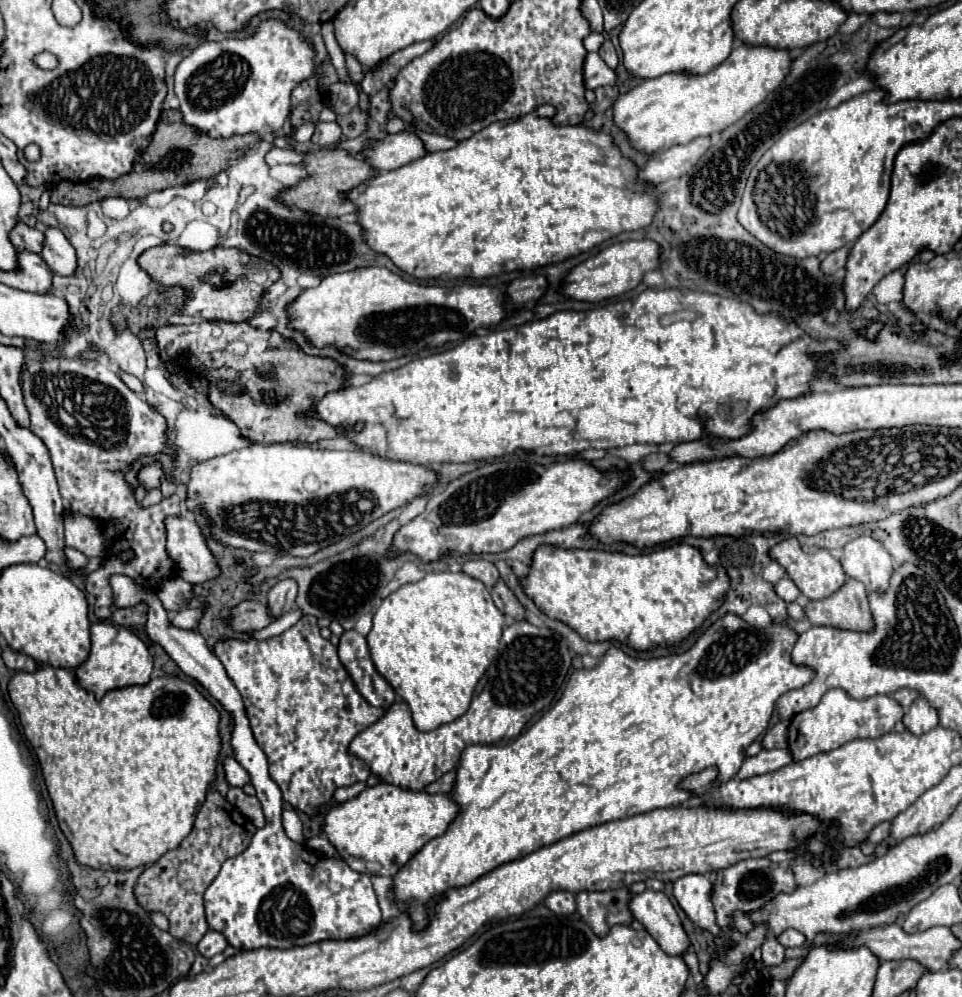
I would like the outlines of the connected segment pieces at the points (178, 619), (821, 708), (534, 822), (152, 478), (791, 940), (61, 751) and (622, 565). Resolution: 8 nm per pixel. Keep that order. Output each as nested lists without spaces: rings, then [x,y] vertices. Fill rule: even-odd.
[[[183,606],[179,612],[169,612],[169,622],[171,626],[177,626],[177,628],[183,628],[183,630],[193,630],[197,626],[197,622],[201,620],[201,614],[203,614],[203,606]]]
[[[835,688],[823,694],[821,702],[815,708],[803,710],[793,716],[789,724],[789,752],[793,762],[801,762],[813,754],[829,752],[845,742],[857,738],[879,738],[887,732],[893,732],[895,724],[903,718],[903,708],[891,696],[871,696],[863,700],[849,698],[843,690]]]
[[[727,614],[725,618],[717,620],[685,654],[681,656],[663,656],[663,658],[651,658],[651,660],[641,660],[641,658],[631,658],[627,654],[623,654],[619,648],[611,646],[607,650],[607,654],[601,658],[601,664],[591,668],[591,670],[575,670],[565,686],[563,696],[559,698],[559,702],[545,712],[525,734],[521,734],[519,738],[515,738],[509,744],[491,744],[491,746],[467,746],[461,752],[459,764],[455,768],[455,782],[453,782],[453,790],[449,792],[451,800],[459,806],[459,814],[457,818],[449,824],[449,828],[445,830],[445,834],[429,840],[403,868],[399,868],[399,872],[393,876],[393,886],[391,886],[391,894],[393,900],[397,904],[397,908],[401,912],[405,912],[411,920],[411,928],[413,932],[421,932],[429,926],[429,914],[427,914],[427,904],[429,900],[445,894],[449,888],[461,888],[461,886],[469,886],[471,882],[475,882],[477,878],[481,878],[483,874],[495,870],[501,864],[519,860],[543,846],[555,844],[561,838],[567,838],[575,832],[581,832],[585,828],[591,826],[599,826],[611,820],[619,820],[619,818],[627,818],[627,816],[635,816],[635,814],[643,814],[645,810],[655,810],[655,808],[671,808],[671,806],[679,806],[685,800],[685,790],[681,790],[681,780],[689,774],[697,774],[709,766],[715,766],[719,770],[717,778],[715,778],[715,786],[721,782],[727,782],[729,778],[733,778],[743,760],[745,760],[745,750],[747,746],[765,732],[769,718],[773,714],[775,702],[779,696],[783,696],[789,690],[801,688],[805,684],[809,684],[813,680],[813,670],[811,668],[801,668],[795,666],[791,662],[791,650],[793,644],[797,640],[797,634],[793,632],[791,626],[785,624],[777,624],[773,622],[767,628],[753,628],[749,626],[741,616],[735,614]]]
[[[161,462],[145,464],[139,470],[139,484],[145,488],[145,492],[149,492],[153,488],[161,488],[161,478],[163,478],[163,466],[161,466]]]
[[[789,928],[789,930],[781,932],[781,934],[777,936],[777,940],[779,940],[783,946],[801,946],[801,944],[805,942],[805,936],[803,936],[801,932]]]
[[[41,666],[33,674],[17,672],[9,682],[9,696],[11,696],[13,706],[19,712],[19,720],[21,720],[25,738],[29,740],[29,744],[33,746],[33,750],[39,758],[39,764],[41,764],[41,770],[43,770],[47,792],[49,792],[53,808],[55,808],[59,828],[65,834],[65,838],[69,840],[69,844],[73,848],[73,854],[75,854],[75,860],[79,864],[89,866],[89,868],[99,868],[99,870],[121,870],[121,868],[123,870],[133,870],[137,866],[147,866],[147,864],[157,862],[165,852],[175,850],[181,844],[181,840],[191,832],[195,816],[199,812],[199,806],[203,806],[203,802],[207,798],[207,790],[209,790],[211,782],[215,780],[217,760],[219,760],[219,752],[221,752],[219,710],[191,682],[181,680],[177,676],[163,674],[159,678],[149,680],[143,686],[125,686],[125,688],[111,690],[101,698],[101,702],[97,702],[93,694],[79,688],[79,684],[75,682],[75,676],[73,676],[71,670]]]
[[[673,544],[639,556],[539,546],[529,574],[521,582],[541,612],[565,622],[581,638],[589,642],[617,640],[633,650],[683,642],[723,604],[729,590],[725,568],[707,566],[701,552],[687,544]]]

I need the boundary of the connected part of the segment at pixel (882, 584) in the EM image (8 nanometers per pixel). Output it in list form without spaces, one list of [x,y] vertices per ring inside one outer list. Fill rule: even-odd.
[[[859,536],[843,548],[841,566],[849,578],[867,586],[867,592],[883,594],[889,588],[889,578],[895,570],[889,552],[871,536]]]

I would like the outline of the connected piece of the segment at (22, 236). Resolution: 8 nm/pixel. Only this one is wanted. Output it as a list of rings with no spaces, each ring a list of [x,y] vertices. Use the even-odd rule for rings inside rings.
[[[17,222],[17,224],[13,226],[13,230],[9,232],[9,240],[13,242],[13,246],[15,246],[17,250],[25,248],[25,250],[37,252],[37,254],[41,252],[41,244],[43,244],[41,232],[39,232],[37,228],[29,228],[29,226],[23,224],[23,222]]]

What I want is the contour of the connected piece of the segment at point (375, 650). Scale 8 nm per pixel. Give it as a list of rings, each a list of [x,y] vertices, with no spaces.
[[[431,572],[431,574],[425,574],[425,576],[423,576],[421,580],[417,580],[417,582],[403,584],[399,590],[395,590],[393,594],[389,594],[389,596],[383,600],[383,604],[377,608],[377,612],[375,612],[375,616],[373,616],[373,628],[371,628],[371,632],[367,634],[367,644],[369,644],[371,660],[373,660],[375,668],[377,668],[377,672],[391,684],[391,688],[395,690],[395,694],[401,696],[403,702],[407,702],[407,706],[409,706],[409,710],[411,710],[411,714],[413,714],[413,724],[415,724],[415,728],[421,730],[421,732],[429,732],[429,730],[439,728],[441,724],[453,722],[455,718],[459,718],[459,716],[463,716],[463,714],[467,712],[467,708],[469,708],[469,704],[471,704],[473,690],[475,690],[479,678],[485,674],[487,666],[491,664],[498,654],[503,629],[507,626],[511,626],[511,624],[515,624],[515,622],[519,621],[506,624],[507,620],[505,619],[505,615],[503,615],[503,612],[497,610],[497,606],[495,606],[493,600],[491,600],[489,590],[487,590],[479,580],[467,576],[465,572],[457,572],[457,574],[453,574],[453,572]]]

